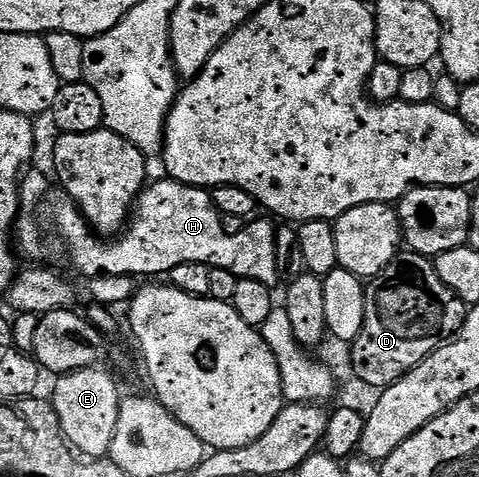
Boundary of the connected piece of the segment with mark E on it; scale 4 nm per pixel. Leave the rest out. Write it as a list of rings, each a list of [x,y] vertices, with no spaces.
[[[95,364],[83,370],[74,370],[70,374],[61,375],[54,386],[54,411],[60,416],[60,428],[66,441],[79,455],[87,459],[105,458],[112,448],[112,436],[116,436],[116,420],[120,416],[122,407],[123,391],[118,391],[118,382],[106,370],[101,370],[101,365]]]

